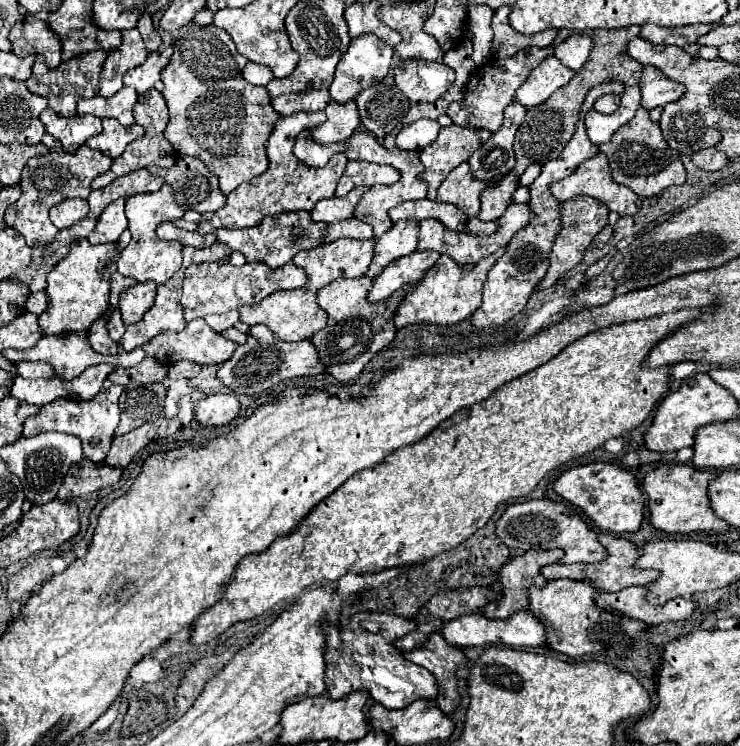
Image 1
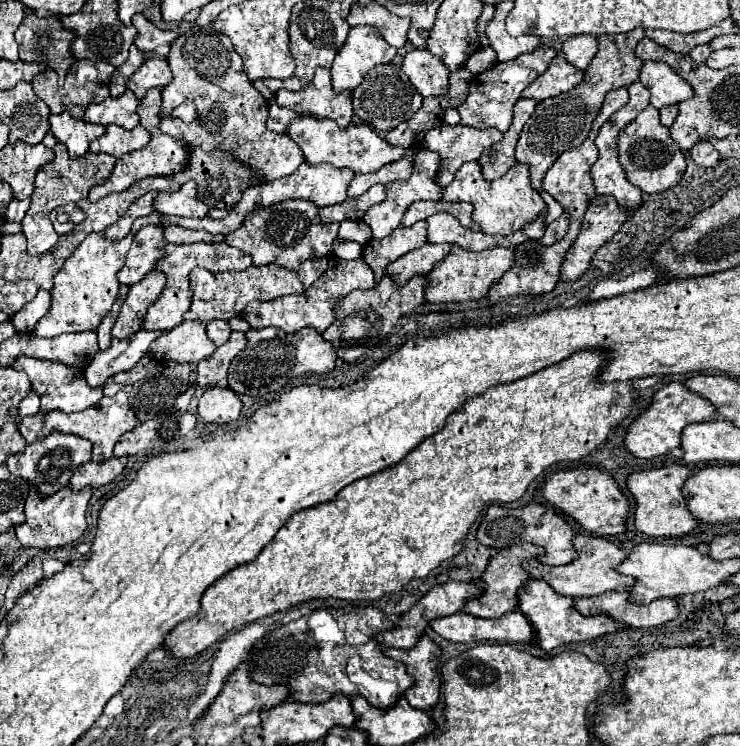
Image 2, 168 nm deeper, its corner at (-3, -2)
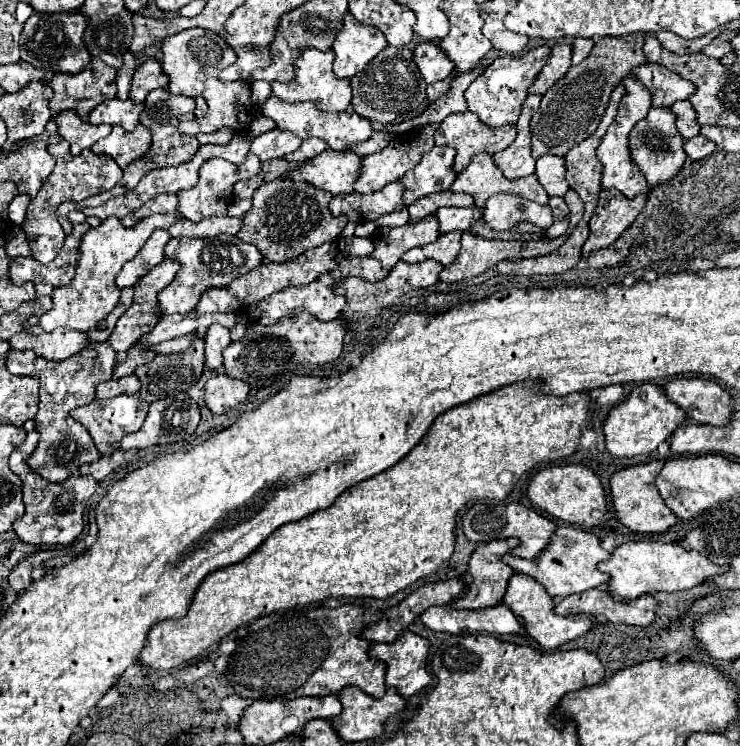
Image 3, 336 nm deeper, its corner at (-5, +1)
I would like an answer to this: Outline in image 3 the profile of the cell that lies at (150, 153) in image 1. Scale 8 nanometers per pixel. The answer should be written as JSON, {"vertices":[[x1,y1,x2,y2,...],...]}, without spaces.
{"vertices":[[153,89,153,91,147,95,147,99,145,99,145,103,143,103,143,111,141,111,141,123,143,123,143,125,151,131,151,135,153,135,153,157,151,157,151,153,147,153,143,159,133,161,131,165,127,165,127,167,123,169,123,179,117,183,117,187,113,187,111,191,105,191,105,193,101,193,101,195,89,197,89,199,81,201,79,205,81,205,81,207,97,207,97,205,103,205,103,203,109,201,111,197,123,195,123,193,131,191,131,189,139,183,139,179,141,179,143,175,147,175,149,171,153,171,153,169,157,169,157,167,169,167,169,165,179,165,181,161,189,161,189,159,195,155,195,151,199,149,199,141,197,141,195,137,189,137,189,141,187,141,187,137,185,137,183,133,179,133,177,125,179,125,179,115,193,111,193,107,195,107,195,101,193,101,191,97,173,95,173,93,167,91,167,89]]}

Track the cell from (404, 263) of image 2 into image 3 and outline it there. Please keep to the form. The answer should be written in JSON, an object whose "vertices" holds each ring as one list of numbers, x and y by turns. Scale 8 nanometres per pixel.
{"vertices":[[451,231,451,233,439,235,435,243,429,243,417,249,409,249,401,259,407,263,419,263,425,259,433,259,443,265,449,265,457,257,459,247,461,247,461,231]]}

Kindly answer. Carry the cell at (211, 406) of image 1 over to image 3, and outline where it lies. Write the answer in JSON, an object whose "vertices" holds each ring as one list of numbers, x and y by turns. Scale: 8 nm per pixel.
{"vertices":[[219,373,205,383,205,403,211,413,221,415,241,403,249,395,249,389,251,387,245,381,237,381]]}

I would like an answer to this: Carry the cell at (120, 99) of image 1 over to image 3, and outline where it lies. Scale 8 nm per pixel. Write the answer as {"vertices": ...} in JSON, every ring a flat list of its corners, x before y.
{"vertices":[[107,99,101,105,97,105,89,113,89,123,107,123,107,125,121,125,123,129,135,129,139,125,139,113,141,105,133,103,131,99]]}

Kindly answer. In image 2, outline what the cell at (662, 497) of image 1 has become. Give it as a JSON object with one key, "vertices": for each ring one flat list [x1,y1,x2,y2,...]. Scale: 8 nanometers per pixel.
{"vertices":[[669,464,663,468,655,468,655,470,633,472,629,476,627,486,637,500,635,528,639,532,653,536,653,538,683,536,701,524,701,520,697,516,691,516,691,512,687,512,687,498,683,496,683,490,681,490,691,474,693,474,693,468,689,468,687,464]]}

